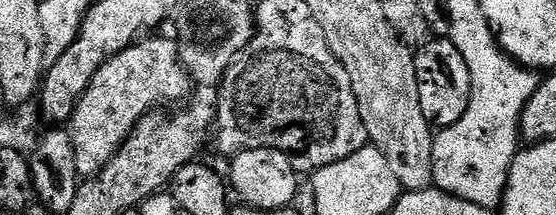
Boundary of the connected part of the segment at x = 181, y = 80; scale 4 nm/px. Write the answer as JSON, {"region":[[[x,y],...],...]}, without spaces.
{"region":[[[147,36],[142,40],[136,41],[129,48],[125,48],[117,56],[113,56],[108,62],[102,66],[97,72],[97,76],[93,76],[93,80],[89,84],[89,88],[81,96],[81,100],[77,104],[77,108],[73,112],[71,121],[69,123],[69,129],[71,132],[71,139],[73,140],[73,152],[77,156],[77,172],[79,173],[80,179],[86,180],[88,178],[94,178],[100,174],[105,168],[105,164],[109,164],[109,160],[113,160],[113,156],[123,146],[123,141],[133,132],[133,128],[137,123],[145,117],[145,115],[152,113],[156,109],[155,106],[158,102],[175,102],[178,98],[186,99],[188,95],[192,93],[193,83],[191,81],[191,75],[187,73],[186,65],[181,61],[179,57],[179,43],[174,37],[171,38],[155,38],[159,36]]]}

